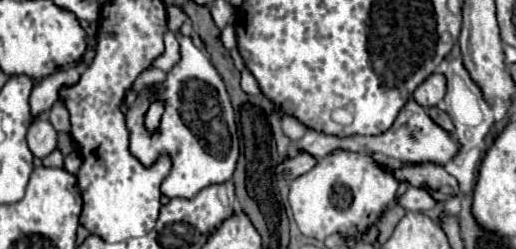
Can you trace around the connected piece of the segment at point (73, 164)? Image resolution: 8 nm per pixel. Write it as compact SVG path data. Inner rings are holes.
M74 141L73 147L75 151L64 158L63 168L69 173L76 174L81 166L82 158L79 153L76 152L78 151L78 146Z

